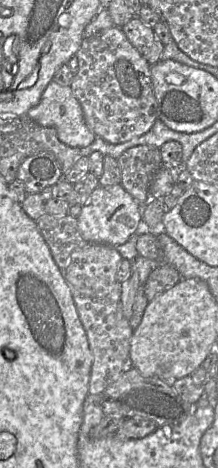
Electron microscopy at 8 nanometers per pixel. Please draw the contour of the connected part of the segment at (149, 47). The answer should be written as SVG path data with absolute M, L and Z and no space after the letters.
M134 16L121 28L128 41L151 66L161 60L165 45L157 37L155 31L145 25L137 16Z

